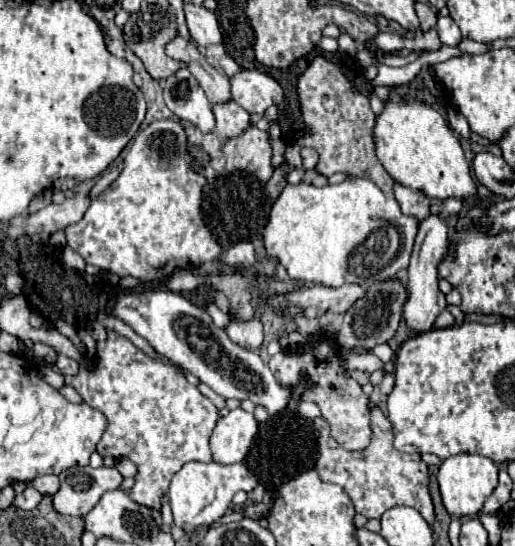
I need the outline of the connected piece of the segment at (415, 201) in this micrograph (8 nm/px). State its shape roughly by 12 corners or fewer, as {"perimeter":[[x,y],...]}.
{"perimeter":[[394,186],[406,216],[418,222],[430,216],[430,200],[422,192]]}

